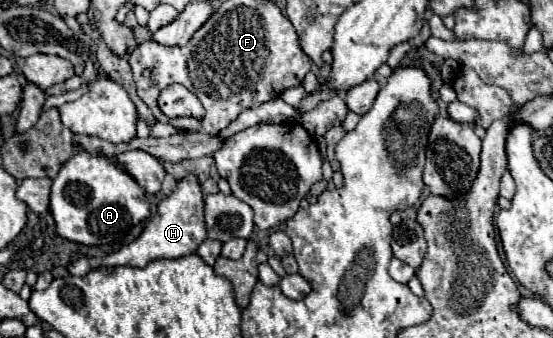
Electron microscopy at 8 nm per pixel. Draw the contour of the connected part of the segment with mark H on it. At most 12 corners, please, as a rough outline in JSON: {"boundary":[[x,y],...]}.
{"boundary":[[188,175],[120,251],[68,267],[146,267],[192,255],[206,239],[204,199]]}

